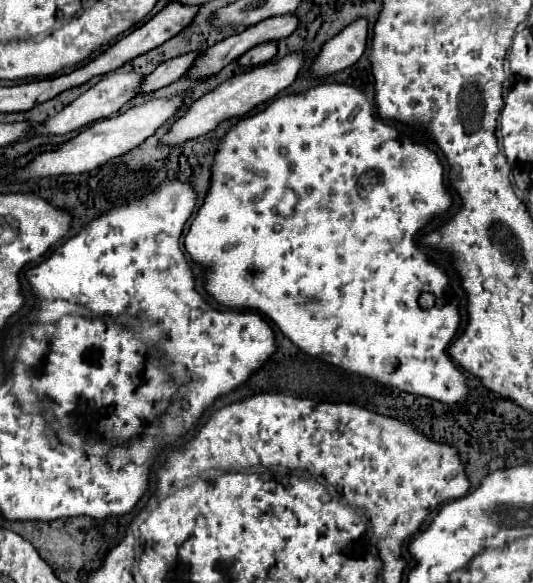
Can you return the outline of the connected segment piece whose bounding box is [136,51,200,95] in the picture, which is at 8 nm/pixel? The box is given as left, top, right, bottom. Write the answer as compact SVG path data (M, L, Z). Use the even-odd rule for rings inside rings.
M196 51L196 53L186 53L184 57L166 61L166 63L160 65L156 71L152 71L152 73L146 75L146 77L142 77L136 93L138 93L138 95L148 95L148 93L154 93L154 91L158 91L158 89L162 89L162 87L178 81L178 79L186 73L188 65L192 65L192 61L194 61L196 55L200 55L200 51Z

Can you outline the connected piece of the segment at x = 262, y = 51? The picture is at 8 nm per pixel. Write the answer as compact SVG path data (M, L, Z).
M270 41L270 43L264 43L264 45L256 45L256 47L252 47L248 53L244 53L238 59L238 65L244 67L244 69L264 65L264 63L268 63L276 55L276 51L278 51L276 41Z

